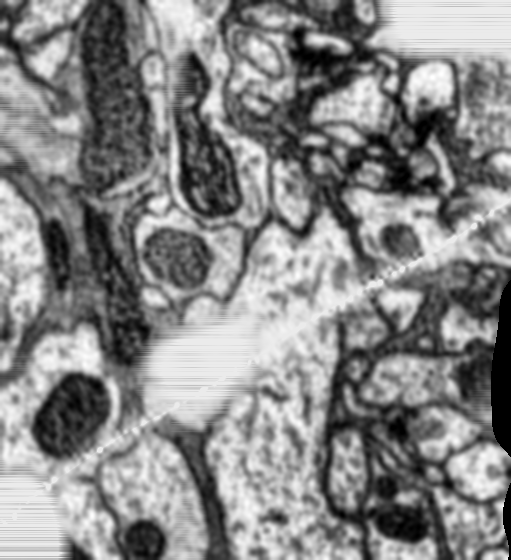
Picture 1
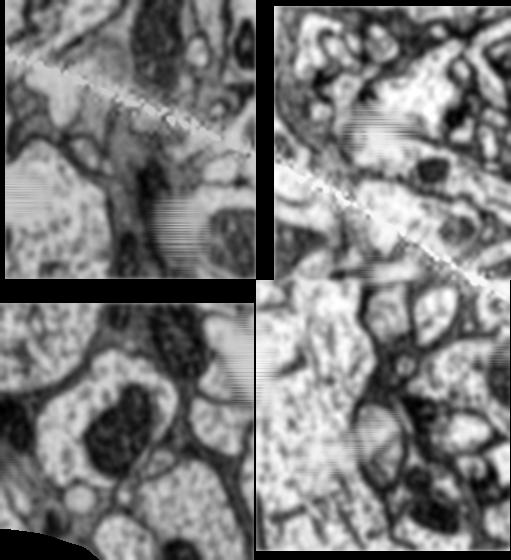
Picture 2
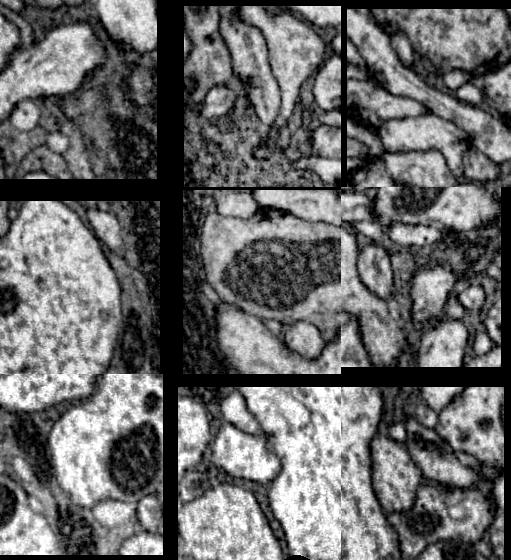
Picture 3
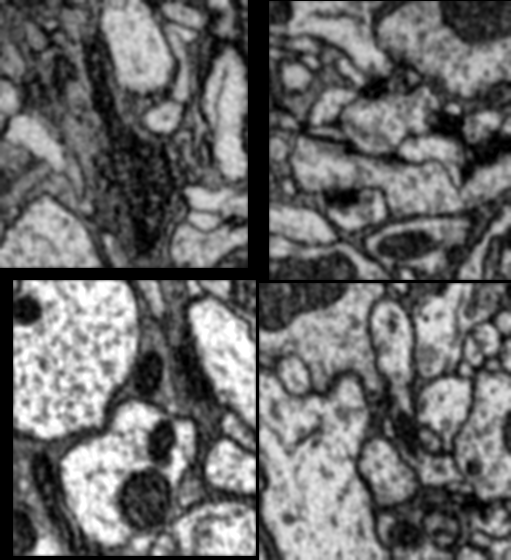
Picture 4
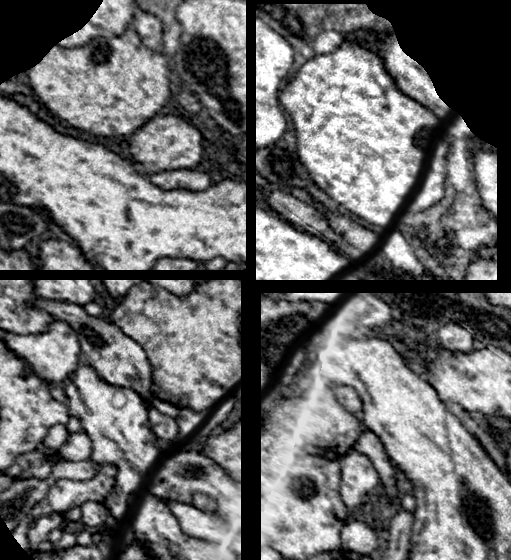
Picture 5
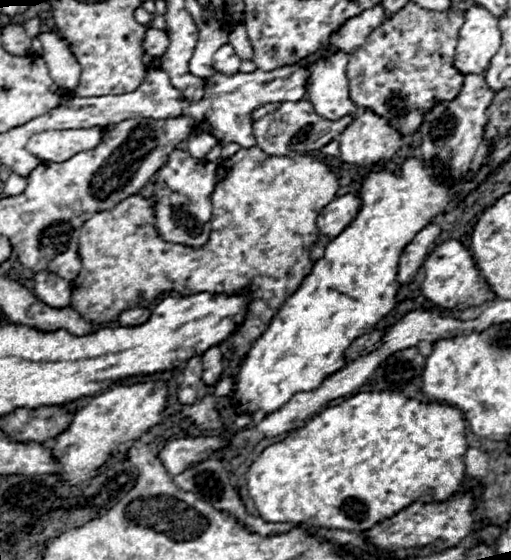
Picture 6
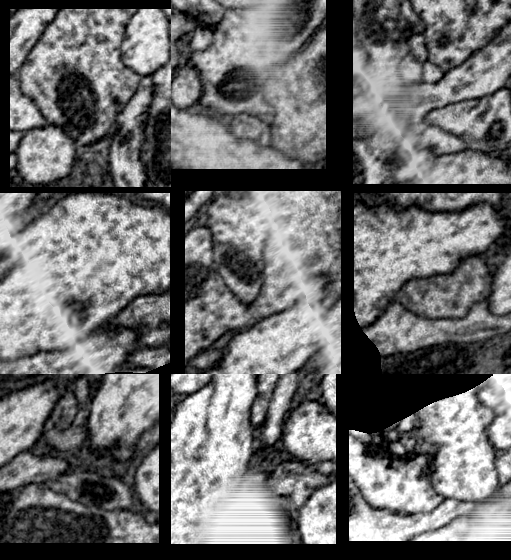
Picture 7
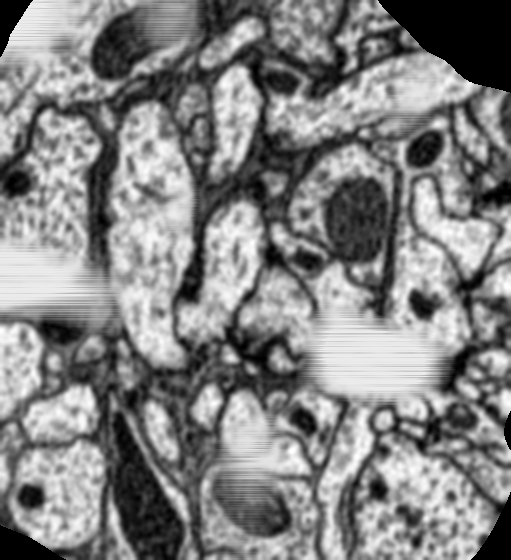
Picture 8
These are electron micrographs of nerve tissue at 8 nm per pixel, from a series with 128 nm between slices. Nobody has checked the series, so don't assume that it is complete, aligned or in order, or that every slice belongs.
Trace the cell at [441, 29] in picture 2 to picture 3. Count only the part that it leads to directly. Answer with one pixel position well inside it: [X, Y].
[455, 80]

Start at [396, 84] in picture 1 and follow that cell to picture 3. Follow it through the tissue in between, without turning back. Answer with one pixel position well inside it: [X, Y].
[468, 93]

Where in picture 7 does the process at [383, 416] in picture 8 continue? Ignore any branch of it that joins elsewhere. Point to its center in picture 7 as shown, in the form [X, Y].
[432, 73]

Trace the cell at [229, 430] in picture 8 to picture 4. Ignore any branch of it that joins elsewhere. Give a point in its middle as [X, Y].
[392, 482]

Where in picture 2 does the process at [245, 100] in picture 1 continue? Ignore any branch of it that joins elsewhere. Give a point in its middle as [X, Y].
[345, 89]

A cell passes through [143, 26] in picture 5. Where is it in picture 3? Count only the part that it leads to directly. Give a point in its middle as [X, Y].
[149, 513]

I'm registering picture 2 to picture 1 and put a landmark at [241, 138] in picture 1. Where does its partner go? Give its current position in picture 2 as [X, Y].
[310, 126]

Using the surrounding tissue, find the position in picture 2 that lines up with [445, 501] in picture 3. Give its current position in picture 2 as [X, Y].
[421, 455]

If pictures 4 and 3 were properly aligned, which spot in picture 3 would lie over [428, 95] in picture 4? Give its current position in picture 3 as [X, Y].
[422, 76]

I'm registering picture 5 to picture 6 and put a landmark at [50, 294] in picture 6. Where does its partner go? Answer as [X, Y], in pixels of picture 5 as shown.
[365, 477]

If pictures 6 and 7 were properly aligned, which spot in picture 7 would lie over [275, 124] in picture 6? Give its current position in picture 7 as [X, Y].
[468, 123]

